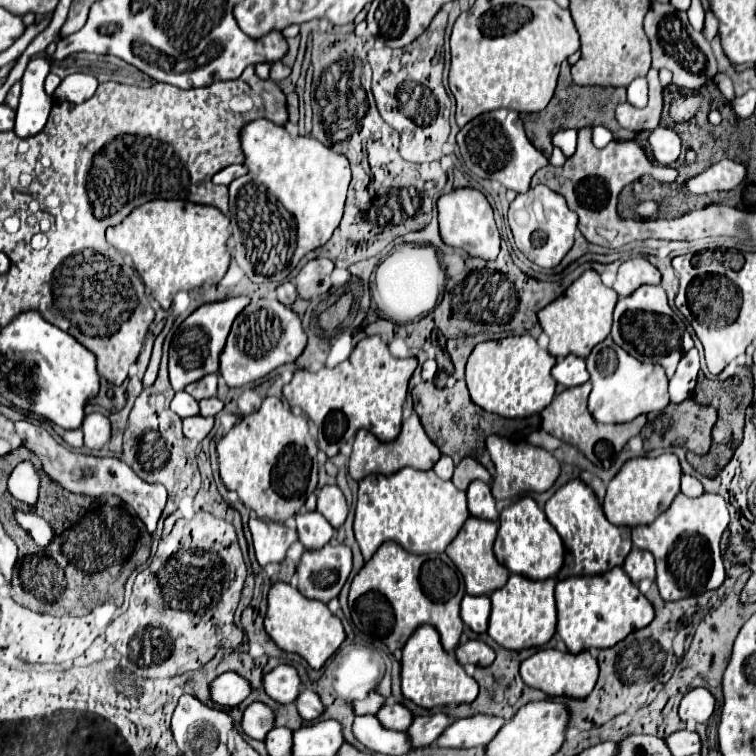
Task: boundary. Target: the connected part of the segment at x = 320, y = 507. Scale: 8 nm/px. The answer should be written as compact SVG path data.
M325 485L317 493L317 511L335 527L339 529L345 523L345 517L349 513L347 501L343 491L337 485Z

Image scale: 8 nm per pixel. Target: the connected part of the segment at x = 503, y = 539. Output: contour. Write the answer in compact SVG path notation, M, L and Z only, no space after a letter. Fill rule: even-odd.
M523 497L517 503L505 507L501 511L499 523L501 525L495 539L495 557L501 565L505 565L511 573L525 575L535 581L543 581L559 573L565 559L563 541L555 527L547 521L543 509L531 497Z

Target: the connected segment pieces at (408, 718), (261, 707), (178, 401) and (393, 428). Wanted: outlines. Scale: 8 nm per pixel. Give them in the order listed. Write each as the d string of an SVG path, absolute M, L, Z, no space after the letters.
M393 703L393 705L385 705L379 713L377 719L393 731L407 731L407 727L411 727L413 723L413 713L401 705L401 703Z
M255 701L245 709L245 713L243 713L243 731L251 739L265 741L267 731L271 731L273 727L275 727L275 711L269 705Z
M179 391L175 393L175 399L171 401L171 409L179 415L179 417L193 417L193 415L199 415L199 403L187 395L185 391Z
M365 337L357 343L351 357L337 367L323 367L317 373L307 369L295 371L283 395L291 407L301 407L317 425L317 443L327 457L339 453L341 443L355 437L359 429L371 431L381 441L391 441L401 431L401 411L407 397L407 385L417 369L417 359L395 359L387 343L379 337Z

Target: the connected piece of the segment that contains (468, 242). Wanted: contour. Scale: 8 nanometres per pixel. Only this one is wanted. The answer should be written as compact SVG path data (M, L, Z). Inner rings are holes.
M459 187L453 189L447 195L441 195L437 201L439 207L439 229L441 229L441 239L451 245L451 247L461 247L473 257L483 257L483 259L495 259L499 253L499 231L493 219L493 209L487 201L487 197L473 189L473 187Z

